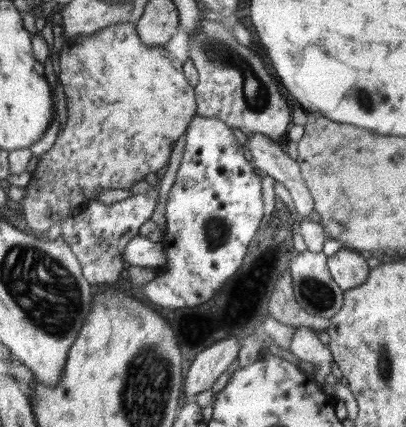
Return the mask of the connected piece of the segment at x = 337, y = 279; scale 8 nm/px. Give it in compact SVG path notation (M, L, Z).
M349 248L339 249L327 257L327 266L333 281L343 291L363 285L371 269L367 265L370 257L372 257L371 251L368 250L358 252Z

